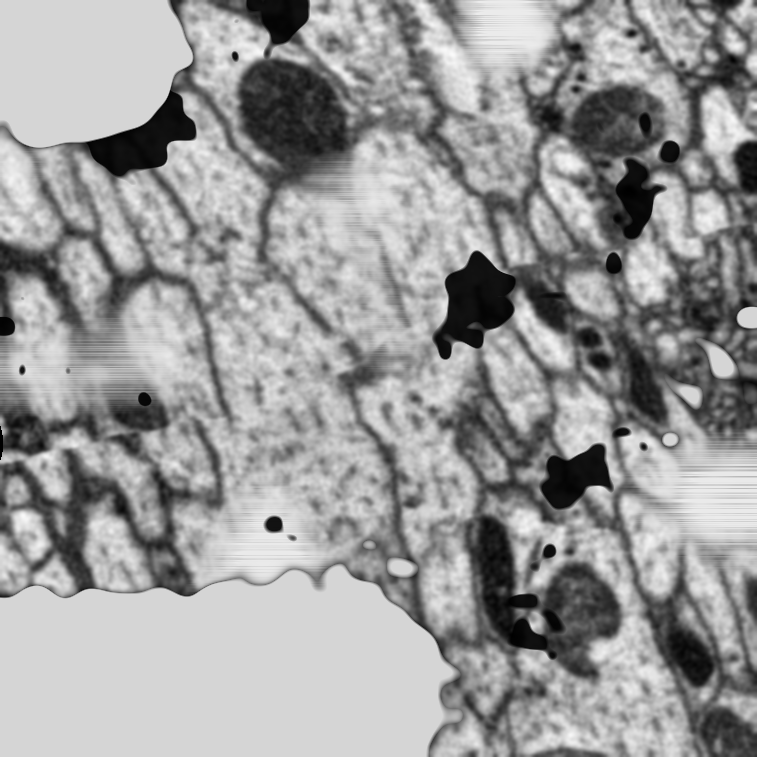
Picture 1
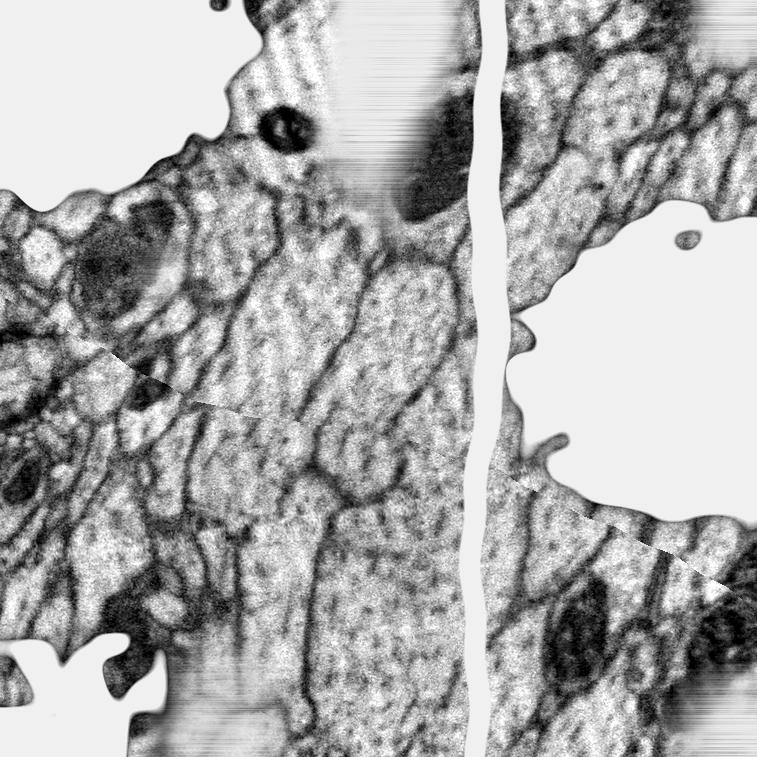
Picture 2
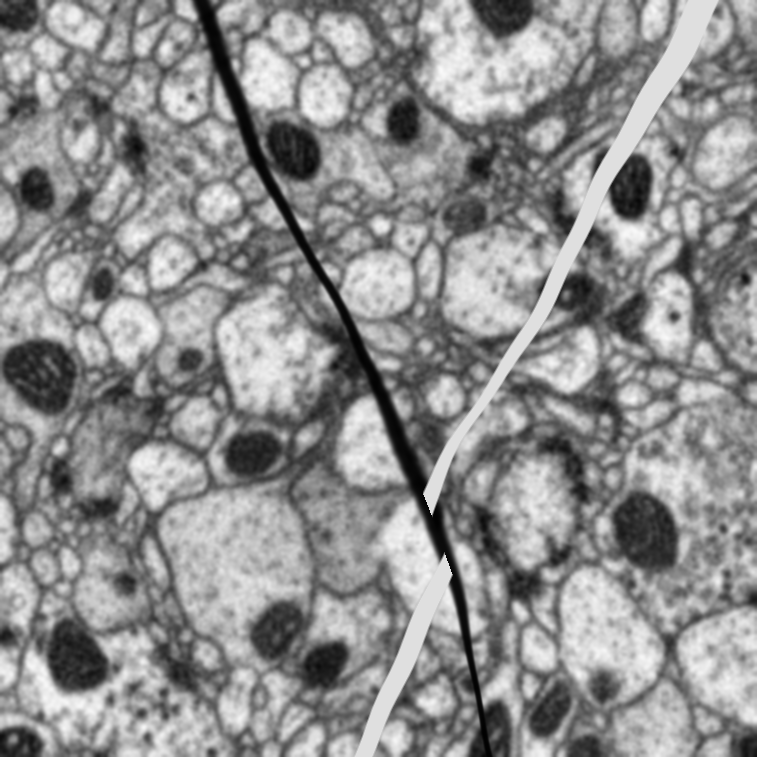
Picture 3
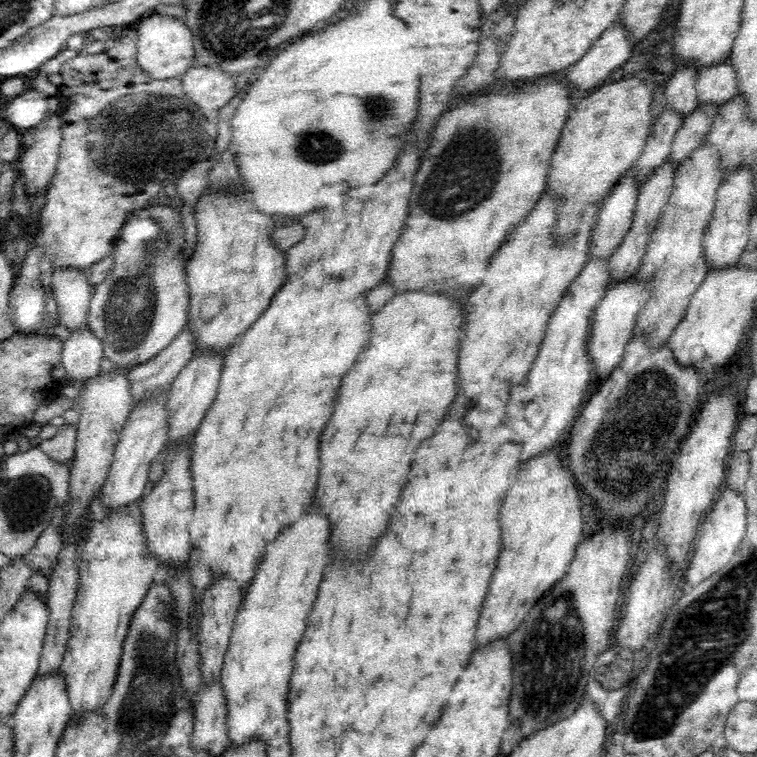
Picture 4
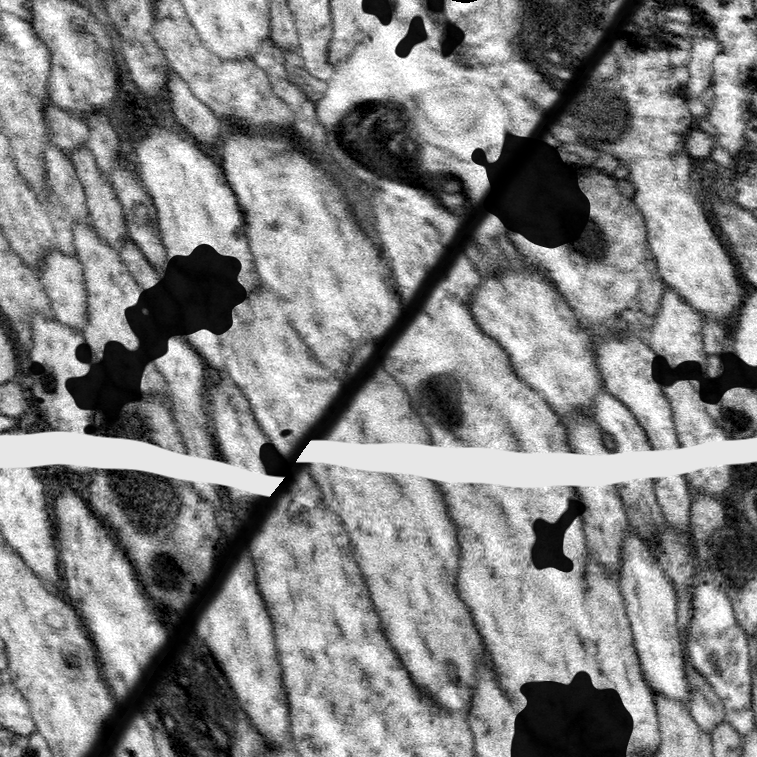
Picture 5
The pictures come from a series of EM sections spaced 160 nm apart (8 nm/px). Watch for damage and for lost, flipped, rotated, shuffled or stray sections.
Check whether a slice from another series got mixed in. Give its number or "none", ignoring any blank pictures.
3

